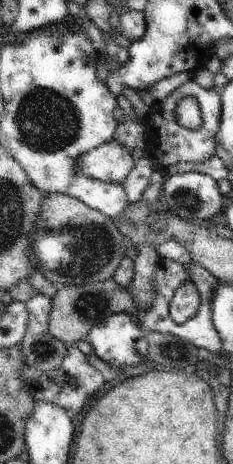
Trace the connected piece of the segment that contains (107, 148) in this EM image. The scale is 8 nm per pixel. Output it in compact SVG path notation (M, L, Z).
M112 140L81 155L77 170L109 184L122 184L135 164L131 152L132 149Z

